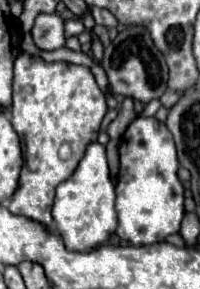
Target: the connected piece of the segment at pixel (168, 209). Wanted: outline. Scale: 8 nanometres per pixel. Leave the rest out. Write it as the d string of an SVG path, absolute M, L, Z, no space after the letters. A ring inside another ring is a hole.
M136 117L120 139L120 175L116 183L116 211L118 211L116 235L120 239L132 245L150 245L164 241L168 235L180 231L180 223L184 217L184 185L178 177L178 167L180 163L176 155L176 145L166 125L160 123L156 117Z

